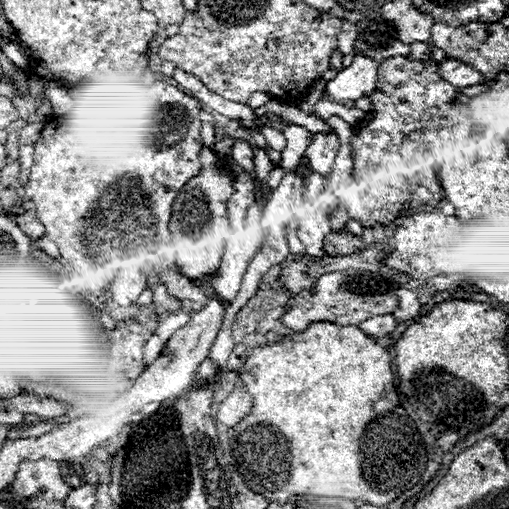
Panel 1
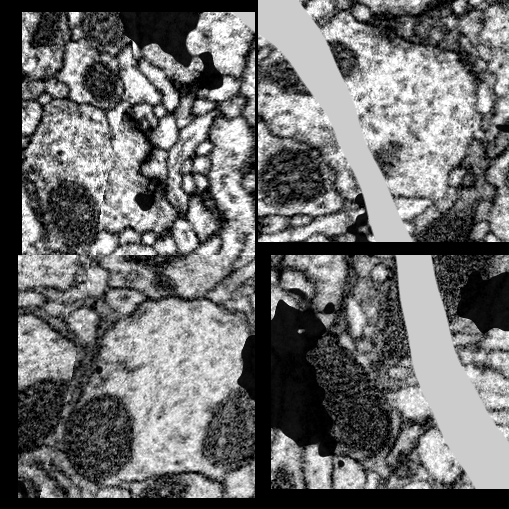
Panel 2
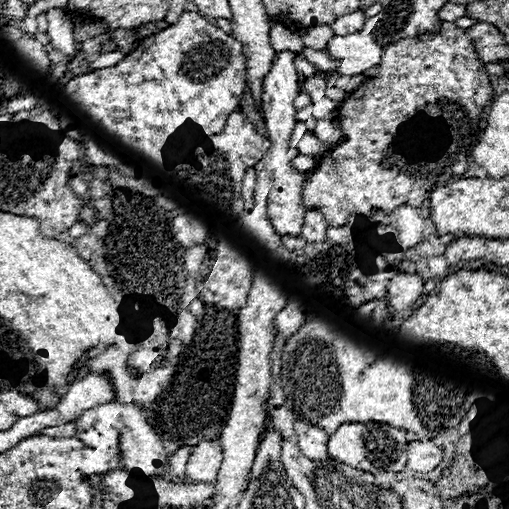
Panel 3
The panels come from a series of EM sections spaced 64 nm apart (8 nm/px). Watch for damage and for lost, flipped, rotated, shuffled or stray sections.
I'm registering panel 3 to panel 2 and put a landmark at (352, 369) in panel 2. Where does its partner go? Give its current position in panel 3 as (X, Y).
(190, 350)

